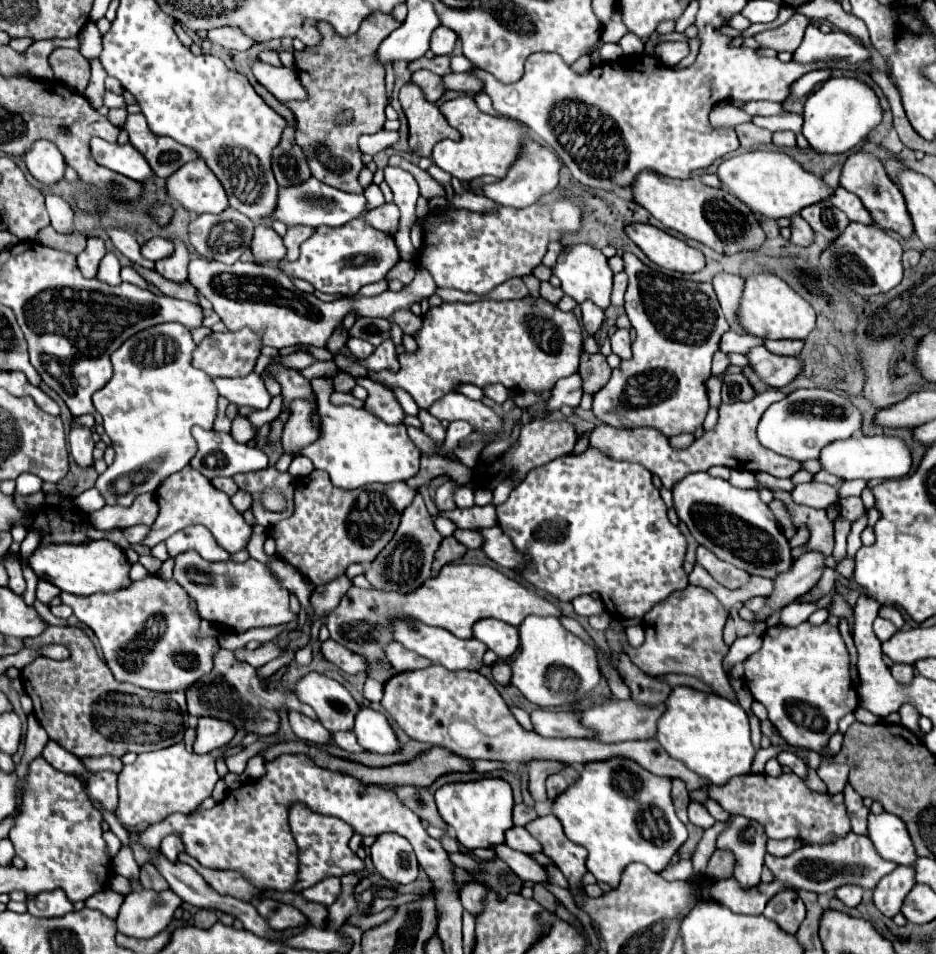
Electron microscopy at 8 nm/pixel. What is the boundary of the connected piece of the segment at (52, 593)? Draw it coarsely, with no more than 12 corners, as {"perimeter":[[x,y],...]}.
{"perimeter":[[38,582],[36,598],[48,606],[60,592],[54,584]]}

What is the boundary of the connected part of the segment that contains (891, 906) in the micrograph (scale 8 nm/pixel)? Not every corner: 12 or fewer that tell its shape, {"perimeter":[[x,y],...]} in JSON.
{"perimeter":[[898,866],[874,888],[872,902],[894,918],[914,884],[914,868]]}

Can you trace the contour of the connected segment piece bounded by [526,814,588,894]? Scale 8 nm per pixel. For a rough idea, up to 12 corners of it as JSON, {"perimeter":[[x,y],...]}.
{"perimeter":[[554,814],[532,820],[528,832],[582,892],[586,848],[566,838]]}

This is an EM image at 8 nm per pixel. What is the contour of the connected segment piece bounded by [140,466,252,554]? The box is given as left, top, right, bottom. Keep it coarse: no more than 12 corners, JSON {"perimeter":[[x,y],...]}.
{"perimeter":[[190,466],[156,490],[160,520],[142,546],[204,524],[230,554],[252,528]]}

